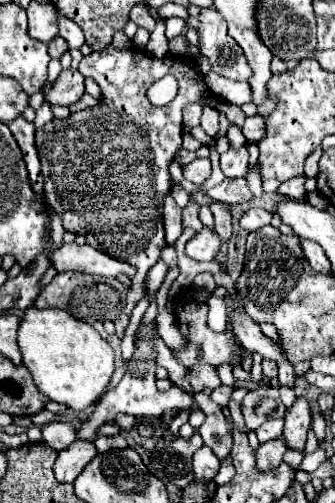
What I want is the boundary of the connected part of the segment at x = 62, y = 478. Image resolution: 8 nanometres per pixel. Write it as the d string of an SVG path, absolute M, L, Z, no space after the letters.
M76 440L72 446L68 446L66 450L62 450L54 462L54 474L58 482L68 482L72 484L80 472L84 470L84 466L96 456L96 448L94 444L86 444L84 440Z

